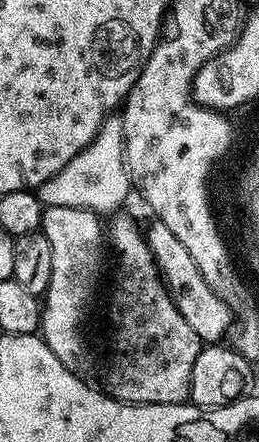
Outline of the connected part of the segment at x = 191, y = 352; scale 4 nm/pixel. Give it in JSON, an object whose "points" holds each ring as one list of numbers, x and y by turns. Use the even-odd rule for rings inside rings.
{"points":[[118,212,109,219,108,222,108,246,114,249,114,254,118,257,118,271,114,274,114,295,110,298,110,322,114,325,114,335,110,338,110,355,106,358,106,386,105,393,112,398,119,398,121,402,135,402,136,404,180,404,186,402,190,396,190,385,192,384,192,364,196,364,196,356,203,348,203,341,192,332,188,320,180,314,174,303,174,297,170,295,170,287,166,285,163,274,158,270,158,265,154,259,154,253,150,251,149,244,146,243,146,235,143,227,138,227,138,222,134,218,129,218,126,212]]}

